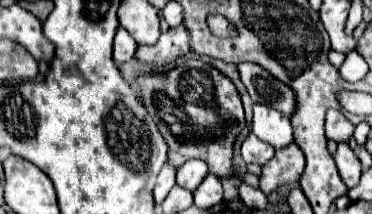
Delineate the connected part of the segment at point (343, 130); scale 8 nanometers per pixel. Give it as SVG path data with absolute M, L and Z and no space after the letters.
M328 110L326 114L326 138L334 142L350 142L354 132L354 124L340 112L340 110Z

